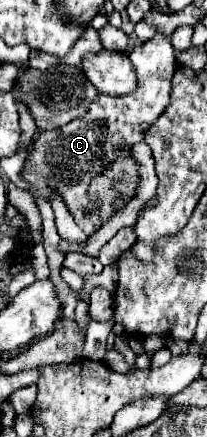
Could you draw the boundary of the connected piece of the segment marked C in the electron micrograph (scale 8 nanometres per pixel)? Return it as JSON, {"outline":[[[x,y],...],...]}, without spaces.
{"outline":[[[154,37],[148,43],[134,45],[130,51],[130,61],[136,71],[136,91],[118,99],[98,93],[98,97],[90,103],[88,111],[82,117],[66,123],[64,127],[42,131],[40,137],[34,139],[34,149],[22,167],[22,179],[32,185],[30,195],[34,197],[34,201],[38,197],[50,199],[50,189],[56,189],[74,221],[88,237],[102,227],[98,209],[88,197],[90,181],[110,165],[120,147],[132,149],[136,143],[140,143],[148,127],[158,119],[158,115],[162,115],[162,111],[170,103],[170,79],[176,71],[176,55],[174,47],[170,45],[170,37]]]}

